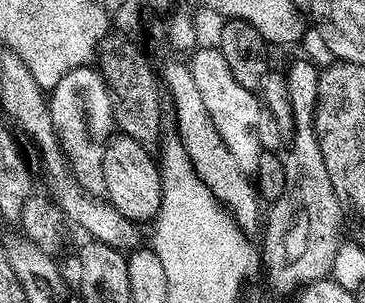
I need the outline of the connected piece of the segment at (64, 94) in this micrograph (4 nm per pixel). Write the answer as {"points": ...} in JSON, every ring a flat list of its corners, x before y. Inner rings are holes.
{"points":[[84,67,82,69,74,69,73,71,69,71,69,75,65,75,65,79,61,79,61,83,57,83,55,85,55,88,50,90,49,93,49,104,51,106,51,122,53,123,53,127,55,128,55,134,57,135,57,139,59,140,59,146,61,147,61,151,65,155,65,159,67,160,67,166,71,169,71,175,74,177,75,182,80,185,81,188,87,193,90,193,92,195,103,195,106,194,107,191,107,184,105,183,105,175,103,174,103,150,105,148,104,142,101,140,98,141,97,138,95,138,95,133,93,130,91,130,91,121,89,118,87,118,87,105,91,109,99,109,103,105,103,101,99,96,102,95,104,89,105,93,105,81,102,76,94,68,91,67]]}

